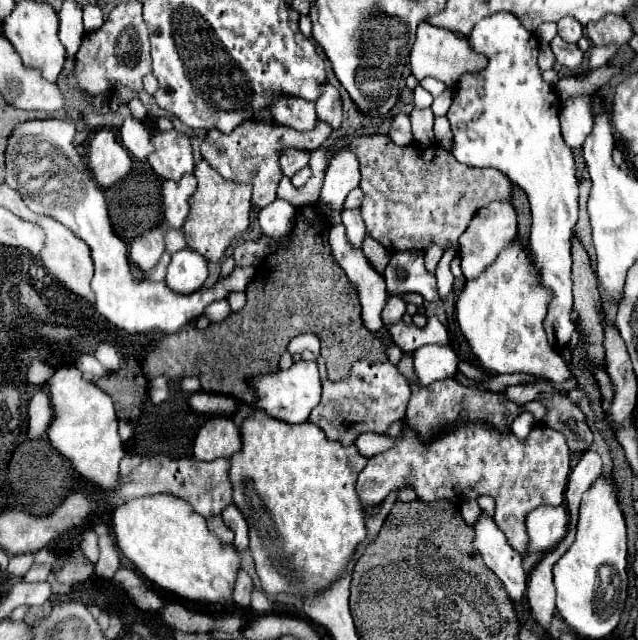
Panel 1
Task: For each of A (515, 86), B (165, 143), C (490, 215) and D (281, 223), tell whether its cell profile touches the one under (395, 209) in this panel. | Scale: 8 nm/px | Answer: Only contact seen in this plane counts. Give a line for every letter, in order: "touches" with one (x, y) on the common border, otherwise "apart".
A: touches (481, 167)
B: apart
C: touches (473, 218)
D: apart

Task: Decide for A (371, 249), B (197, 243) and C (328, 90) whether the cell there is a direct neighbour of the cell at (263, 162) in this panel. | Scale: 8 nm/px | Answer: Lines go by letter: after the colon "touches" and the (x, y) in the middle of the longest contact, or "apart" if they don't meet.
A: apart
B: touches (230, 180)
C: touches (327, 123)

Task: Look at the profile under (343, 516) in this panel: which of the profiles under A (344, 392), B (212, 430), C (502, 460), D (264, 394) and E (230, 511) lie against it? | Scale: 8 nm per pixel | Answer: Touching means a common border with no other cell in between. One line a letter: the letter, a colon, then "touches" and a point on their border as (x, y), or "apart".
A: touches (327, 436)
B: touches (240, 445)
C: touches (355, 488)
D: touches (279, 419)
E: touches (245, 521)

